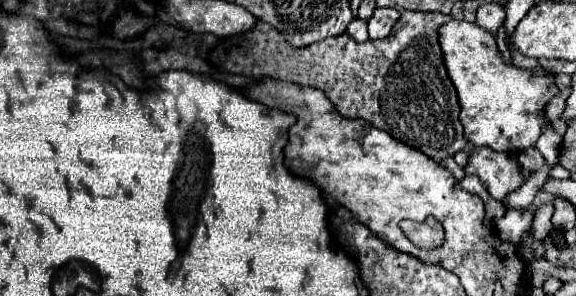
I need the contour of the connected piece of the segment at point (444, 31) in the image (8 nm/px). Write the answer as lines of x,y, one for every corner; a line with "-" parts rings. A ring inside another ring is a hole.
450,21
438,29
438,43
444,55
444,67
452,79
460,101
460,123
464,137
476,145
488,145
496,151
518,153
536,145
542,133
544,105
558,93
554,75
532,75
530,71
506,65
496,49
496,37
476,23

